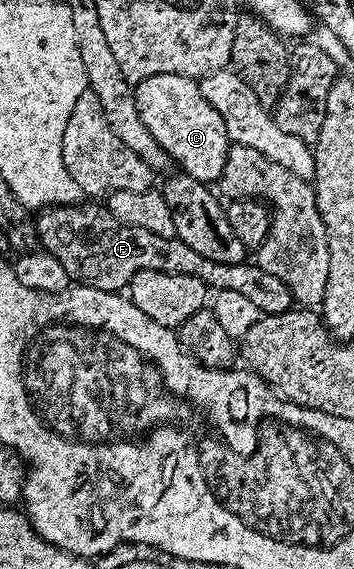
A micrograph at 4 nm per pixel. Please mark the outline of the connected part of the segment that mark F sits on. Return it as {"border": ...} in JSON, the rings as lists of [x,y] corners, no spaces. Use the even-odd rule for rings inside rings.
{"border":[[[89,203],[86,209],[82,207],[57,207],[52,210],[49,221],[41,221],[39,225],[39,241],[42,246],[63,263],[70,271],[82,269],[84,280],[92,289],[102,289],[108,293],[124,290],[137,273],[142,271],[163,271],[171,275],[191,275],[198,277],[210,290],[226,289],[239,291],[243,299],[251,299],[262,314],[272,315],[286,313],[294,304],[291,291],[283,283],[283,279],[275,279],[263,271],[255,263],[221,263],[215,259],[207,259],[207,255],[199,255],[187,243],[177,236],[164,237],[155,235],[155,231],[147,231],[143,227],[131,227],[115,215],[101,209],[100,204]],[[53,225],[61,225],[66,237],[56,237],[57,229]]]}

